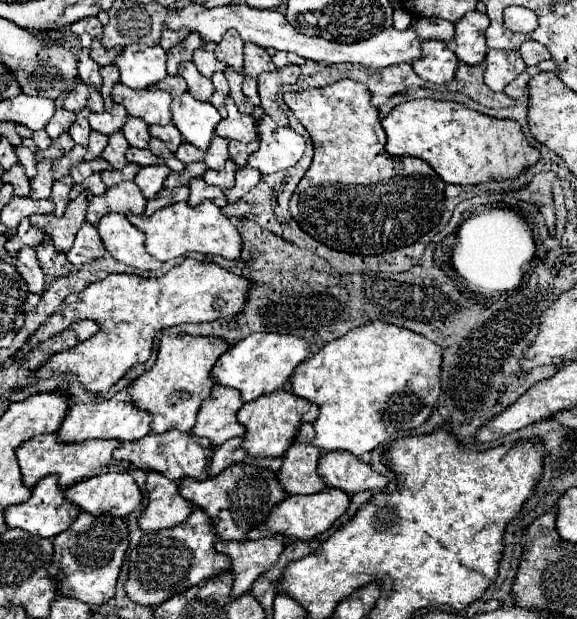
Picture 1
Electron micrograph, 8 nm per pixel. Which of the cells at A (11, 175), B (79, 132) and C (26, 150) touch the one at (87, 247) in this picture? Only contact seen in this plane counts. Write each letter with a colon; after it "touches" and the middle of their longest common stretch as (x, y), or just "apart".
A: apart
B: apart
C: apart

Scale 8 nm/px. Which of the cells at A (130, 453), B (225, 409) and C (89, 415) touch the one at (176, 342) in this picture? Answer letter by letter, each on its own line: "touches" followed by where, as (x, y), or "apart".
A: touches (170, 430)
B: touches (201, 406)
C: touches (140, 408)

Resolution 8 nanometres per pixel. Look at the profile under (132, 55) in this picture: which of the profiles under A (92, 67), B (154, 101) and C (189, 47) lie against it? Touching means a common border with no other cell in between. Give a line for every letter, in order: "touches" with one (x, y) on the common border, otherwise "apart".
A: apart
B: touches (133, 88)
C: touches (166, 62)

